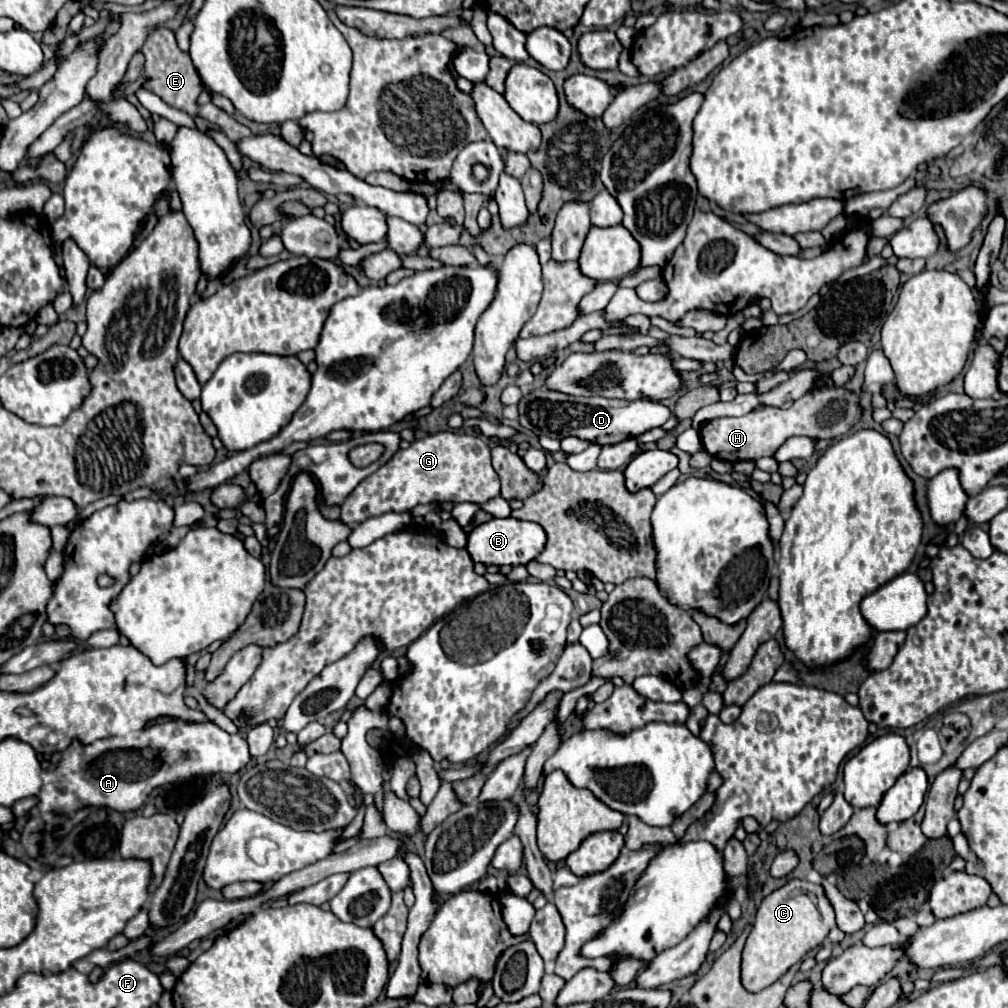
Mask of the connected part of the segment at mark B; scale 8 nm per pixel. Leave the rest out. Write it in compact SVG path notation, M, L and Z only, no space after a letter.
M505 517L505 519L489 519L477 527L473 527L473 531L469 533L467 539L467 551L471 555L471 559L475 563L483 563L487 567L495 565L495 567L503 567L503 565L525 565L531 559L535 559L543 547L545 547L545 531L531 521L519 521L513 517Z

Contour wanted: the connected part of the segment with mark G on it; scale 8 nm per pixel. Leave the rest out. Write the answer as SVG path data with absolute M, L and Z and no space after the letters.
M443 431L413 441L409 449L399 449L385 465L363 479L363 483L359 483L343 501L341 523L353 527L369 517L377 517L387 511L407 511L419 503L431 501L469 501L483 505L499 495L499 487L499 475L491 467L489 445L475 435Z

